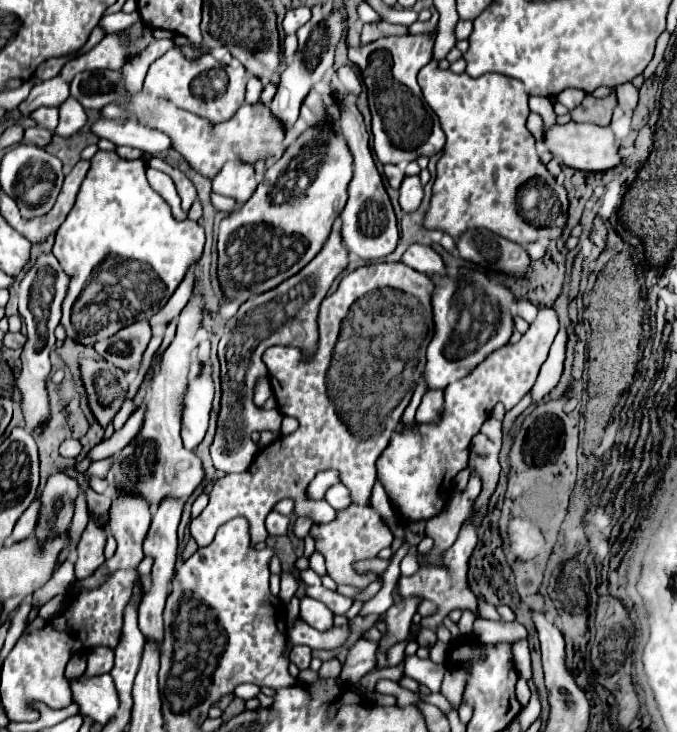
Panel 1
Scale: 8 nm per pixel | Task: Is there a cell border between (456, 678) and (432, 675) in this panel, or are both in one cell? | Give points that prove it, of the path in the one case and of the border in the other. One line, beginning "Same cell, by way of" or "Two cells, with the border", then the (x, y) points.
Two cells, with the border (439, 692), (442, 685), (442, 680), (444, 679), (445, 673), (447, 672), (448, 668)

